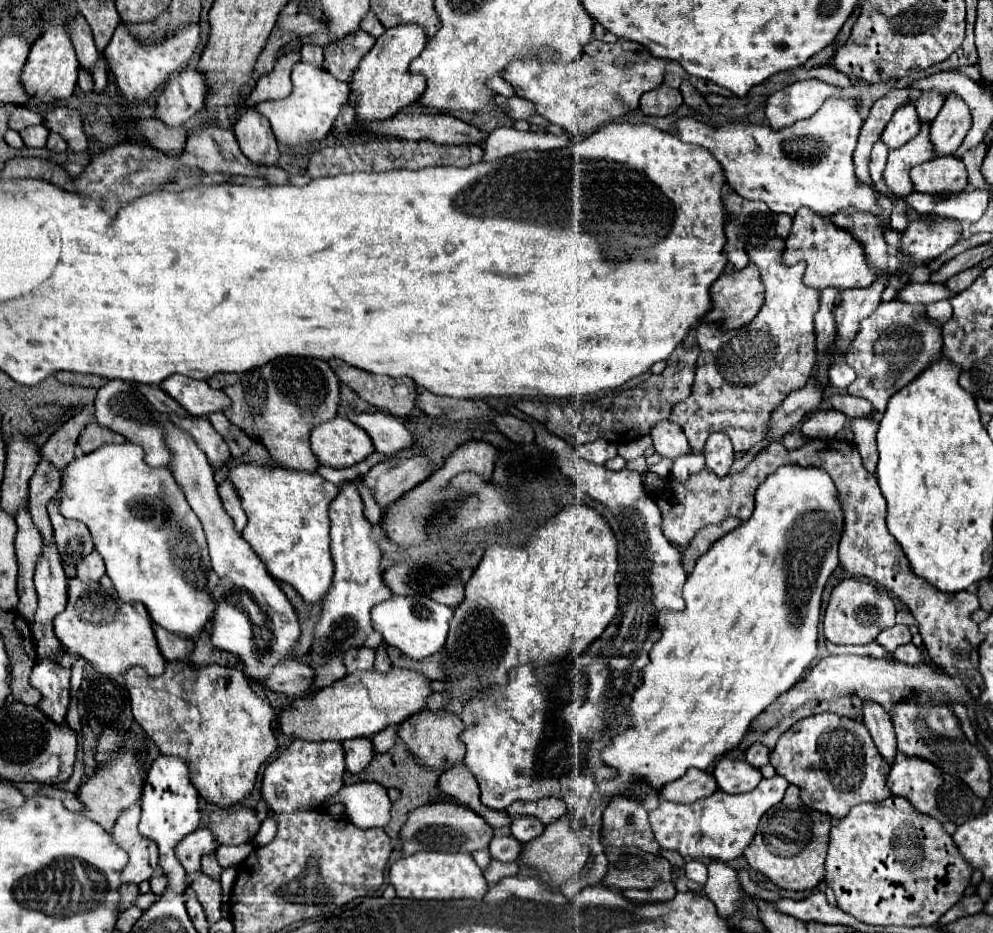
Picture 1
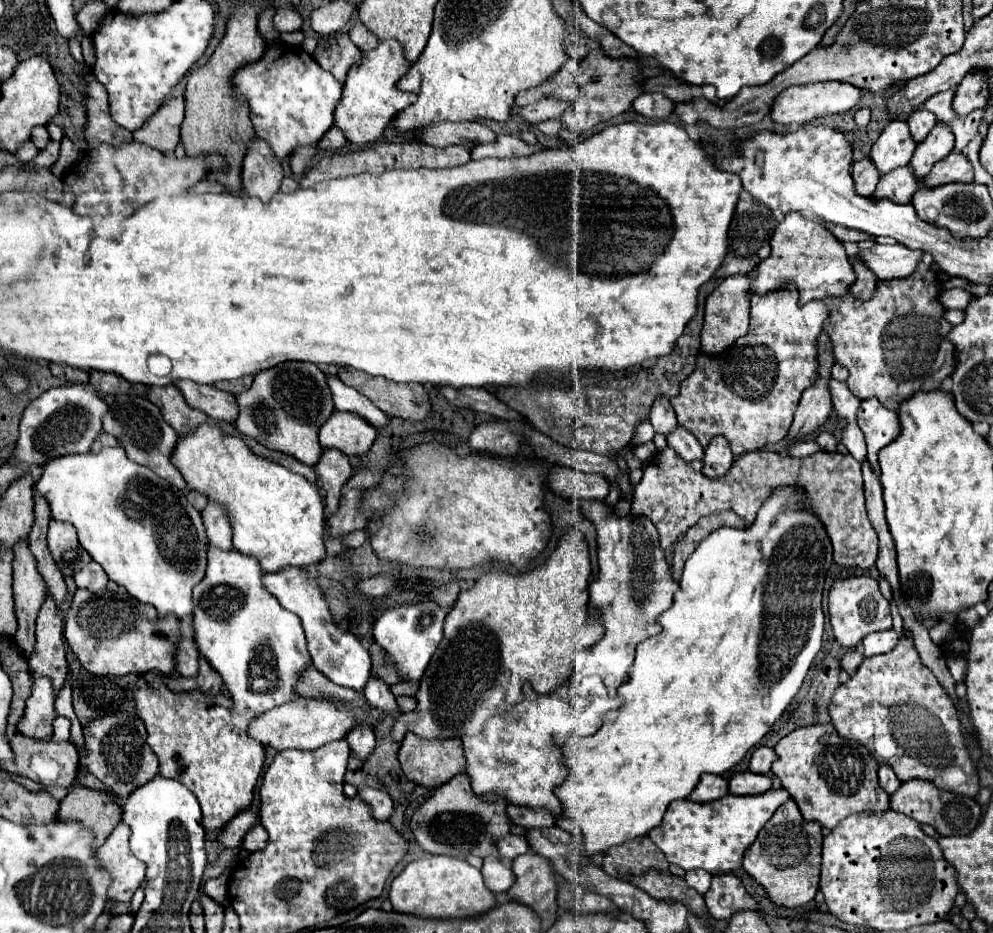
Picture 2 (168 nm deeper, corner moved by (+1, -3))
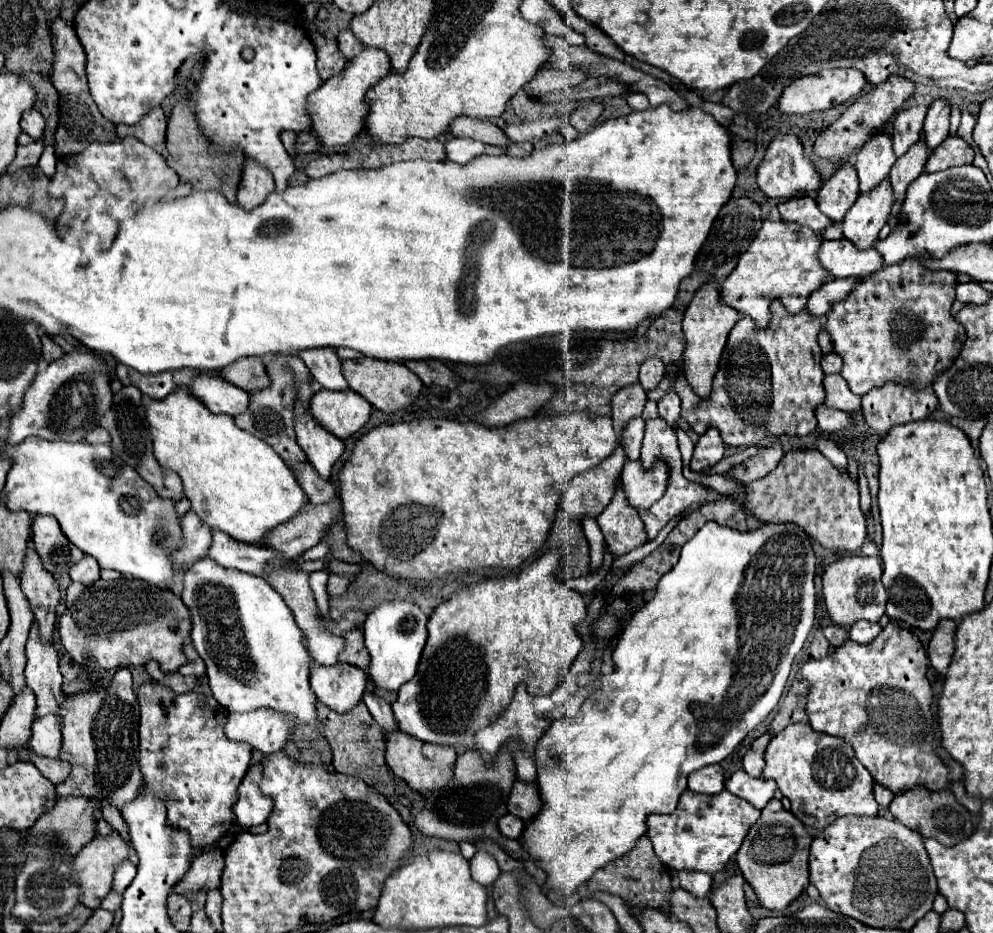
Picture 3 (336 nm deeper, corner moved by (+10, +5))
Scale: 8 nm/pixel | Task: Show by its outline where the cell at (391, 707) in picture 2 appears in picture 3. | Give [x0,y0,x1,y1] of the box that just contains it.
[364,692,396,734]

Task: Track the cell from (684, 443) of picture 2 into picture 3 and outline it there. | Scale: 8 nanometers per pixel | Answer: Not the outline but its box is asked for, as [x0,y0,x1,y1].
[658,392,680,428]

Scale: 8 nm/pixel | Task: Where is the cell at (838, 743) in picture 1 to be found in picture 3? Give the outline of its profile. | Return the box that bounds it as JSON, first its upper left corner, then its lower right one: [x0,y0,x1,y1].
[762,722,880,830]

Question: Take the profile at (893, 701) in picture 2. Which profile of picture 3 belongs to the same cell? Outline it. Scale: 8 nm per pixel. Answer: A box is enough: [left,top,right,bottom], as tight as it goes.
[802,622,950,794]

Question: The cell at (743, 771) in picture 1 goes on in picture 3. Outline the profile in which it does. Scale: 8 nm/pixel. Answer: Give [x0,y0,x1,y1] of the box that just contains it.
[726,770,776,808]

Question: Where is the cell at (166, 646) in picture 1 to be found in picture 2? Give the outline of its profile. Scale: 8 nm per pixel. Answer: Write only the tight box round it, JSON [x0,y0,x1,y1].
[177,638,199,678]

